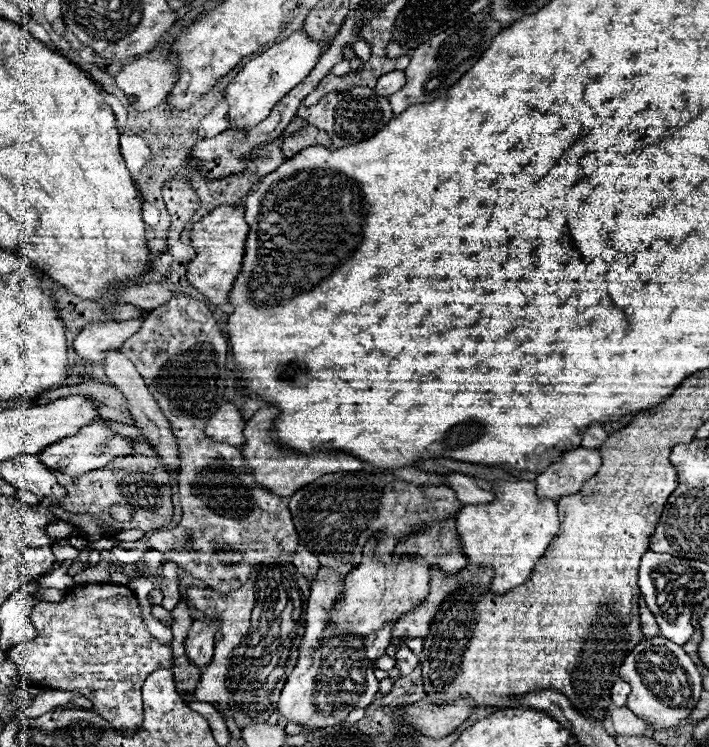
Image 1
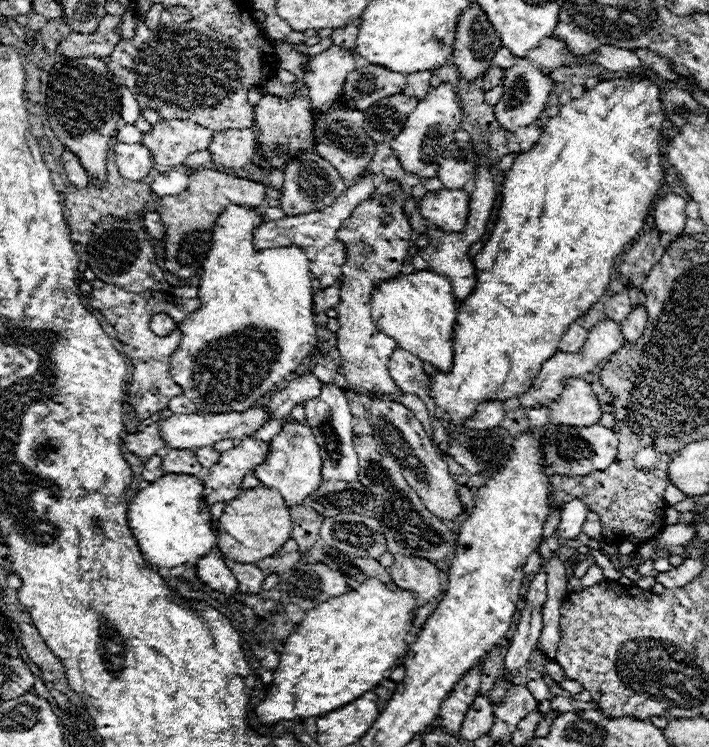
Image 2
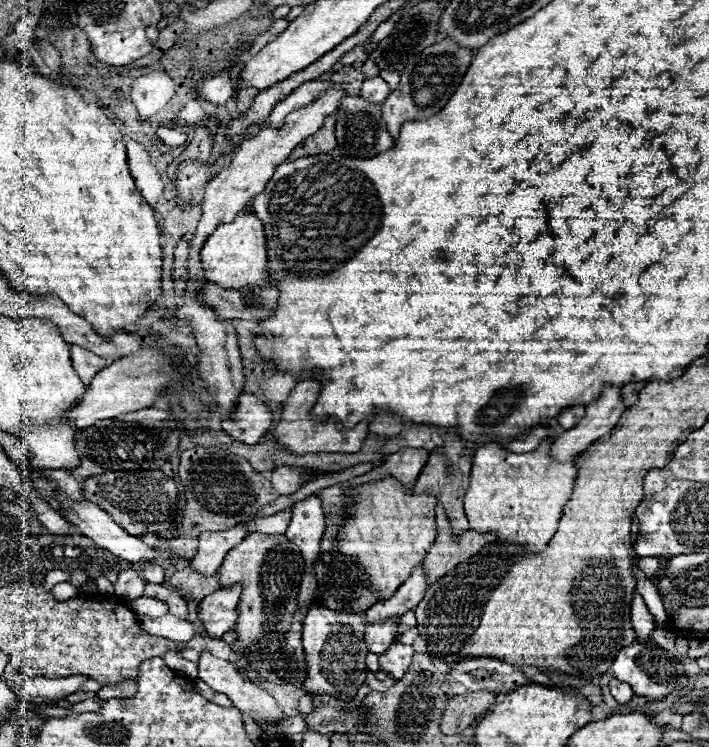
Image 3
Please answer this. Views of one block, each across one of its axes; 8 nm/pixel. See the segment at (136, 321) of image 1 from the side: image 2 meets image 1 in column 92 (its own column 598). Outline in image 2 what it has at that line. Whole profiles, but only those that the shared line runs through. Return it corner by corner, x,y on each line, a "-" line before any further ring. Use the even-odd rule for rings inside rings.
602,320
598,322
594,328
588,330
588,340
586,340
586,346
584,350
580,350
578,354
554,354
554,358
550,362
544,362
542,364
542,370
538,372
538,378
534,380
534,386
522,394
520,398
520,406
522,408
532,408
536,404
546,404
550,398
556,398
560,392
562,392
562,378
568,378
568,376
584,376
588,372
592,372
602,360
606,360
610,354
614,354
618,348
624,346
624,336
620,332
620,324
612,322
612,320

